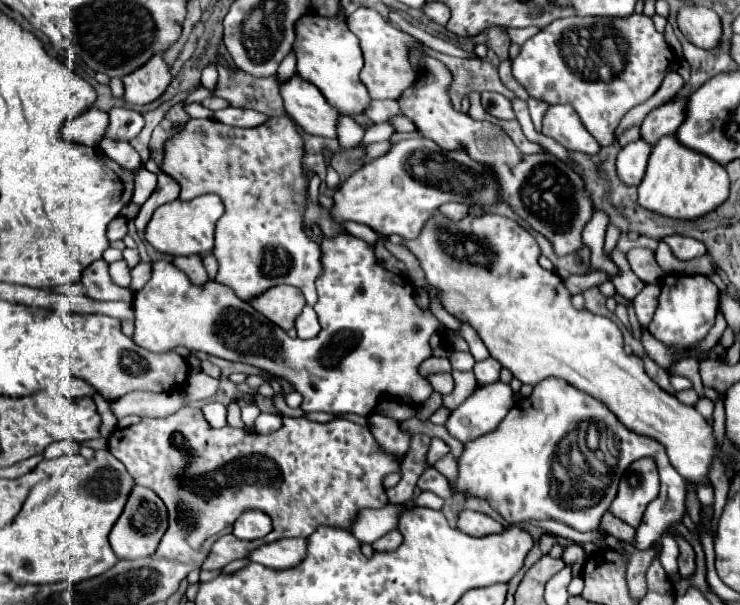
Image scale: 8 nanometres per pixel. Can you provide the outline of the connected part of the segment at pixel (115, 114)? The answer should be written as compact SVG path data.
M112 108L110 110L110 126L106 130L106 136L114 140L134 140L140 130L144 128L144 118L140 112L130 108Z

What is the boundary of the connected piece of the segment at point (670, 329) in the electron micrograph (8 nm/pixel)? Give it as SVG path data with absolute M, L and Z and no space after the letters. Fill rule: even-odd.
M666 274L660 280L660 298L658 298L658 308L654 312L652 322L648 324L648 332L660 340L666 346L690 350L696 344L700 344L710 328L714 326L716 314L718 314L718 298L720 290L718 286L708 280L708 276L696 274L696 276L686 276L686 274Z

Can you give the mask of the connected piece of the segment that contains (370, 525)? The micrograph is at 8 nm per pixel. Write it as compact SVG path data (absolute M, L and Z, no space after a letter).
M388 504L386 508L380 510L366 508L364 512L360 512L360 516L356 516L350 530L362 544L372 544L380 536L396 528L398 514L401 514L402 510L405 510L405 507L396 504Z

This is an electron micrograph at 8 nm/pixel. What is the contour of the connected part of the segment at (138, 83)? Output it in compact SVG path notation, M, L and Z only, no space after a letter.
M152 56L144 68L138 68L136 72L130 72L128 76L122 78L124 82L124 100L128 104L148 104L156 100L166 86L170 84L172 74L168 64L164 62L162 56Z

